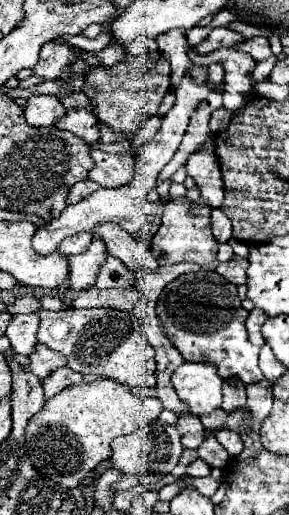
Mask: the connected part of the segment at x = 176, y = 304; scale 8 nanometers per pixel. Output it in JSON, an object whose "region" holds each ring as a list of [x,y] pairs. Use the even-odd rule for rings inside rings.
{"region":[[[212,270],[186,272],[168,284],[156,304],[156,314],[162,332],[170,338],[176,350],[188,362],[212,362],[218,374],[226,378],[240,378],[244,384],[260,382],[264,376],[258,368],[260,348],[252,346],[246,332],[248,310],[242,308],[238,288]]]}

